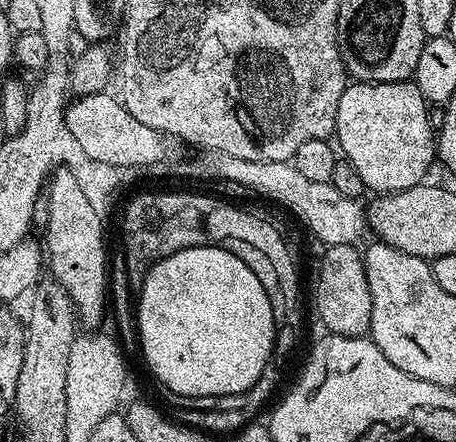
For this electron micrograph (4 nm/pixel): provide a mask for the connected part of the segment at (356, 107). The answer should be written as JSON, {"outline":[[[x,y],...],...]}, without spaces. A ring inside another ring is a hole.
{"outline":[[[412,80],[355,81],[347,85],[340,96],[340,108],[336,108],[336,146],[345,161],[360,172],[367,191],[375,195],[395,194],[398,190],[423,185],[422,177],[436,162],[436,131],[429,124],[429,114],[426,98]]]}

